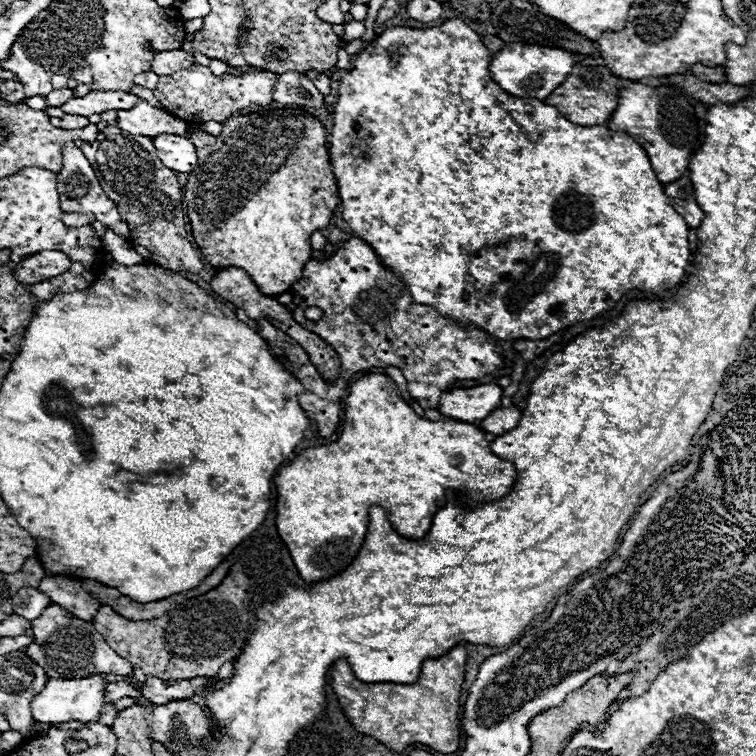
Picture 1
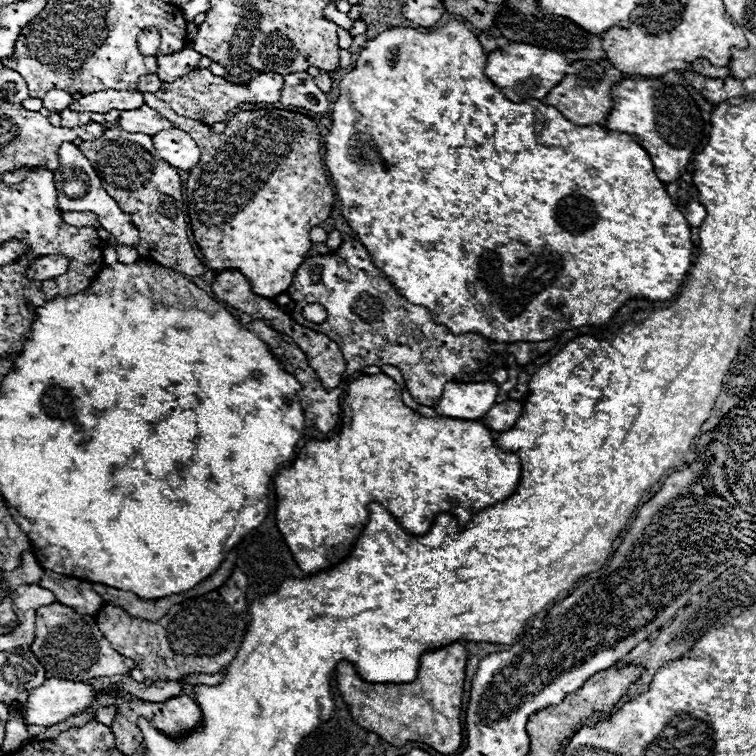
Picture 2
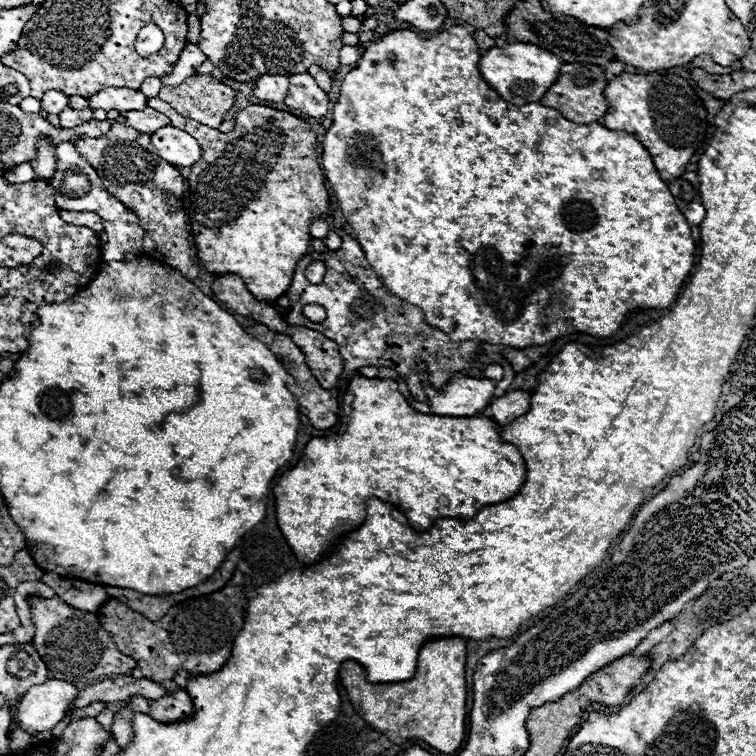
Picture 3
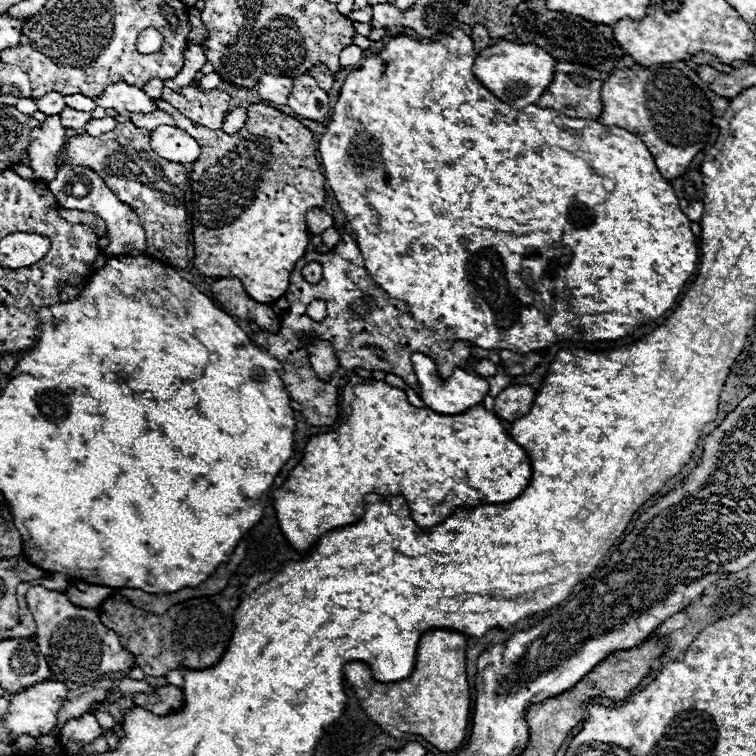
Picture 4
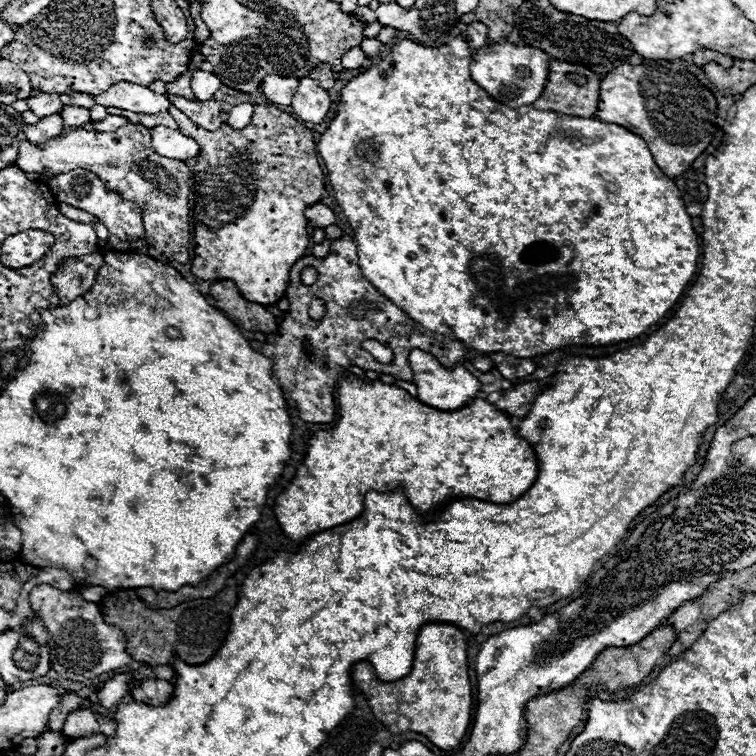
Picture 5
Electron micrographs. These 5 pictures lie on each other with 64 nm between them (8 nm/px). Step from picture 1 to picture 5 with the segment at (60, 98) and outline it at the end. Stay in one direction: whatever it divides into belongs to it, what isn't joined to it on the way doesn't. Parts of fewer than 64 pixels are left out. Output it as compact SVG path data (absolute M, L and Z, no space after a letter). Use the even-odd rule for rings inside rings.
M40 94L40 96L32 96L28 98L28 106L34 114L38 116L50 116L50 114L58 114L64 104L60 100L58 94Z

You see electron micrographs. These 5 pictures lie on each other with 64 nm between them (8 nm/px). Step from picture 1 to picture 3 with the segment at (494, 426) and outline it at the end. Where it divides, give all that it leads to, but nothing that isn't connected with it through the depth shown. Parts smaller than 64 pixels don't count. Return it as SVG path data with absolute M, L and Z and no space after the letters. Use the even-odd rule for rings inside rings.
M514 390L492 402L490 416L498 426L504 428L510 422L514 422L518 416L526 414L528 408L530 408L530 394L522 390Z

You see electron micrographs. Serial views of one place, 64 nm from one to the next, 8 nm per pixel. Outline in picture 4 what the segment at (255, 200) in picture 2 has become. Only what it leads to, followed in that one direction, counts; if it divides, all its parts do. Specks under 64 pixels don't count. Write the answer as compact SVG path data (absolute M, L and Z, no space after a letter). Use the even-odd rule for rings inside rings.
M156 98L156 108L164 110L176 120L176 128L186 130L192 138L198 140L202 148L200 160L194 162L190 172L192 188L206 188L206 190L192 190L192 204L188 206L188 216L192 218L192 232L194 232L194 268L204 276L224 278L234 276L242 280L246 292L262 304L270 304L284 296L290 274L294 264L306 254L310 234L306 226L306 212L314 208L322 208L326 200L326 178L320 170L316 160L316 142L314 134L296 118L266 106L266 104L252 104L246 112L244 126L234 132L226 134L222 130L210 130L200 124L194 124L186 116L182 116L174 106Z

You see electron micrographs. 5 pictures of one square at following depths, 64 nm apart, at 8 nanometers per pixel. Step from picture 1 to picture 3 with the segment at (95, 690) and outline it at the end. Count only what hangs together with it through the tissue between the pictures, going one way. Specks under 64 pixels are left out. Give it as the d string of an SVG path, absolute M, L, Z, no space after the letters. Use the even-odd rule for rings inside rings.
M50 678L46 680L44 684L38 684L38 686L32 686L16 704L16 710L18 710L18 720L22 724L22 728L28 732L28 734L36 734L36 732L44 732L44 730L52 730L68 712L70 704L78 698L80 690L72 684L72 682L64 682L64 680L56 680L56 678Z

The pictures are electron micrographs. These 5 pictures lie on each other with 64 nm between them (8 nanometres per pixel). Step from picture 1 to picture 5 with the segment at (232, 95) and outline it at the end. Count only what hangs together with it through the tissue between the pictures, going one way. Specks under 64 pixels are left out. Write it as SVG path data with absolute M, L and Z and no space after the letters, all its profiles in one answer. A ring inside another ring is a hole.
M266 76L260 84L262 94L270 102L282 104L282 106L290 106L296 88L298 88L298 80L296 78L284 78L284 76ZM168 94L168 98L172 100L172 104L176 108L180 108L180 112L184 112L192 122L200 124L206 130L216 130L224 124L220 118L220 108L222 108L220 100L214 100L214 98L210 98L206 102L202 102L198 98L184 100L182 96L172 96L172 94Z

